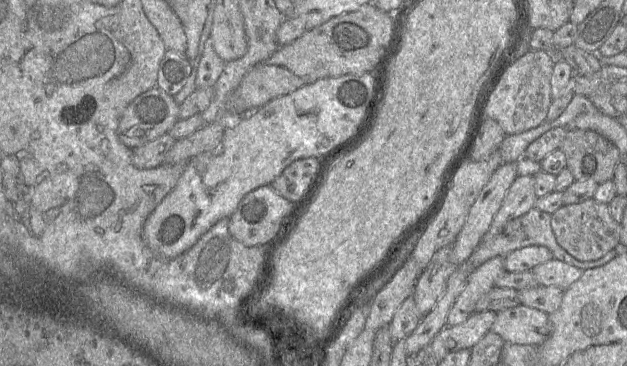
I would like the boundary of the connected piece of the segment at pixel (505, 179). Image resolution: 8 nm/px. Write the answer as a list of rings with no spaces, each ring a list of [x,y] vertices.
[[[503,163],[482,188],[453,242],[451,261],[455,265],[463,264],[478,247],[517,177],[517,164]]]

